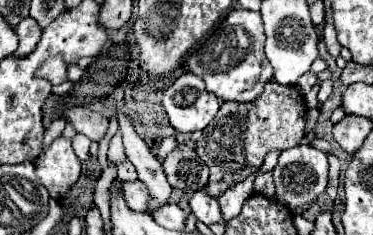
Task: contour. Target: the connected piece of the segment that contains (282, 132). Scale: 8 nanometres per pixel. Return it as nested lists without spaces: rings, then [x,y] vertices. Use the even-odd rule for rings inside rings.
[[[278,82],[266,84],[262,96],[250,104],[222,102],[214,120],[202,130],[202,136],[196,140],[196,154],[210,166],[210,180],[206,192],[218,198],[230,186],[246,180],[254,174],[268,152],[286,150],[300,144],[304,138],[306,124],[306,100],[298,86],[282,86]]]

